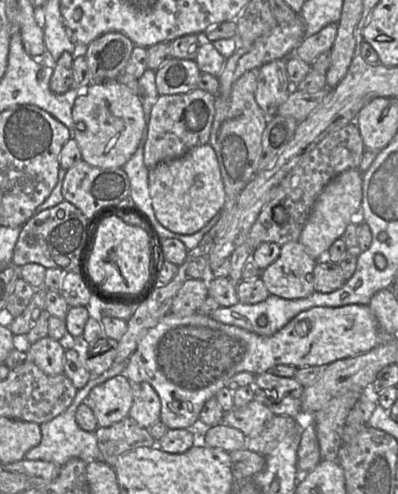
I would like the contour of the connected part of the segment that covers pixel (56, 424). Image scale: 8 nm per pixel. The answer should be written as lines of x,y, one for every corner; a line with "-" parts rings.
127,362
114,363
102,374
92,376
83,388
78,389
73,402
67,409
50,421
40,424
42,433
41,441
37,446
30,449
24,458
29,460
51,461
58,463
59,465
65,464
68,460
74,457
80,458
87,463
94,460
103,460
95,432
86,431
78,425
76,421
76,412
79,405
84,402
93,387
118,374
122,374
126,365

